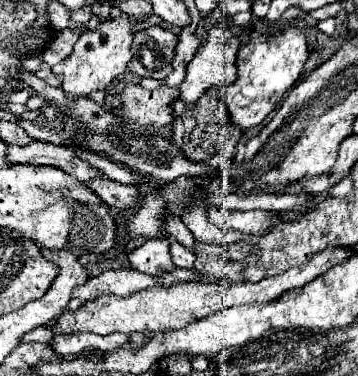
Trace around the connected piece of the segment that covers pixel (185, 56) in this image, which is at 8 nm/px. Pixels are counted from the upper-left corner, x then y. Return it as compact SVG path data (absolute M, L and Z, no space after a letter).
M190 24L188 28L182 30L180 42L178 42L178 48L176 48L176 58L174 58L174 62L172 62L174 72L164 80L164 84L168 84L168 86L178 86L180 80L184 78L186 66L188 66L188 62L194 58L196 50L198 50L198 44L200 44L198 38L194 36L196 26L198 26L198 24Z

